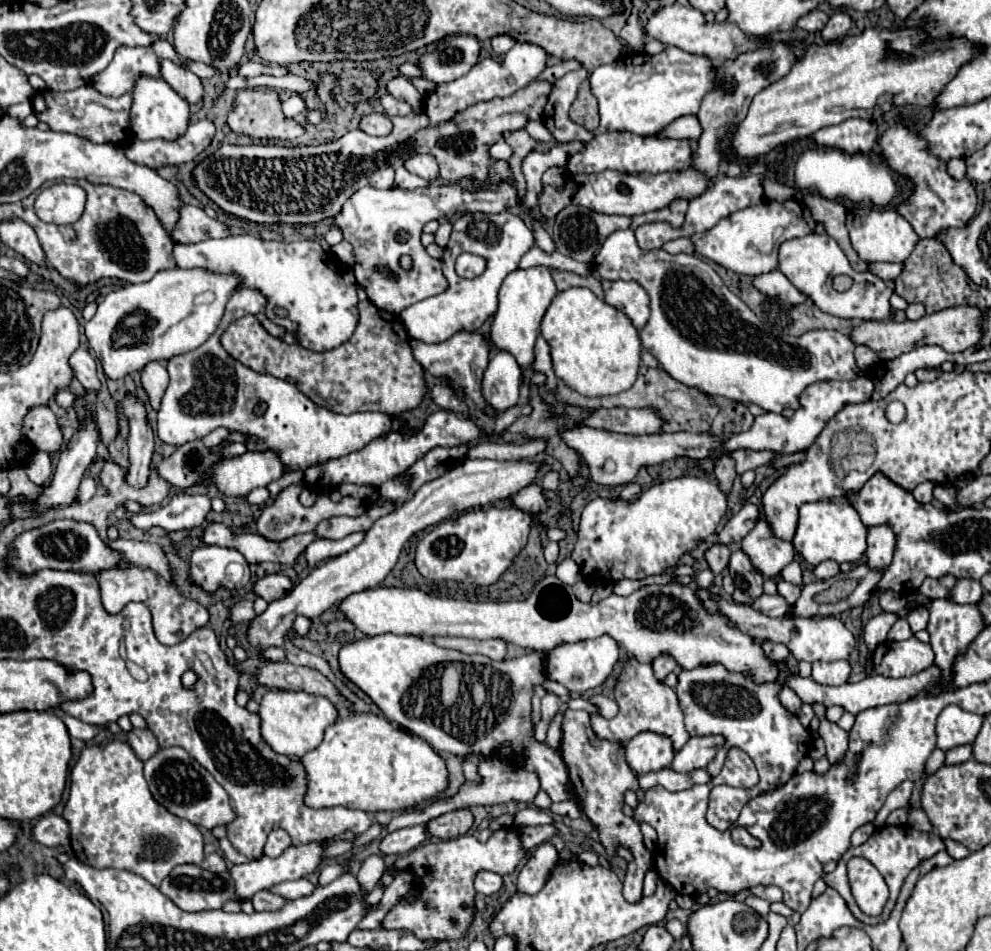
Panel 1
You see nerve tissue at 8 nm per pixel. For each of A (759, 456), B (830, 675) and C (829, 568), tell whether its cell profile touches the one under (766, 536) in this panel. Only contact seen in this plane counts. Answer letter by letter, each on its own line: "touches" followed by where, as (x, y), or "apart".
A: apart
B: apart
C: apart

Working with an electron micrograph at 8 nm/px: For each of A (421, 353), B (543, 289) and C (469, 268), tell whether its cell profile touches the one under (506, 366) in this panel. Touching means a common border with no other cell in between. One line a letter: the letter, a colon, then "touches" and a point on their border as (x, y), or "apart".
A: touches (483, 392)
B: touches (513, 357)
C: apart

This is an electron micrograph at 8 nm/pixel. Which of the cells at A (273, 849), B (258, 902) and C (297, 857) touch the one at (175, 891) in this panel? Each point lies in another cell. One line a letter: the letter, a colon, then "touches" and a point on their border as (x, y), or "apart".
A: apart
B: apart
C: touches (233, 881)

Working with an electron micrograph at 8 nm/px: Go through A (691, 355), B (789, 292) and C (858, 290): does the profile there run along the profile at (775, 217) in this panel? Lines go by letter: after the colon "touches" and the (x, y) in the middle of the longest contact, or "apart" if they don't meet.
A: touches (701, 257)
B: touches (765, 272)
C: touches (777, 254)

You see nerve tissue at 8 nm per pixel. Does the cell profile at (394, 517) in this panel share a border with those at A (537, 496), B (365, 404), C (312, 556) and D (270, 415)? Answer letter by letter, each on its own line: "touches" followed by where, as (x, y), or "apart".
A: touches (523, 487)
B: apart
C: touches (351, 548)
D: apart

